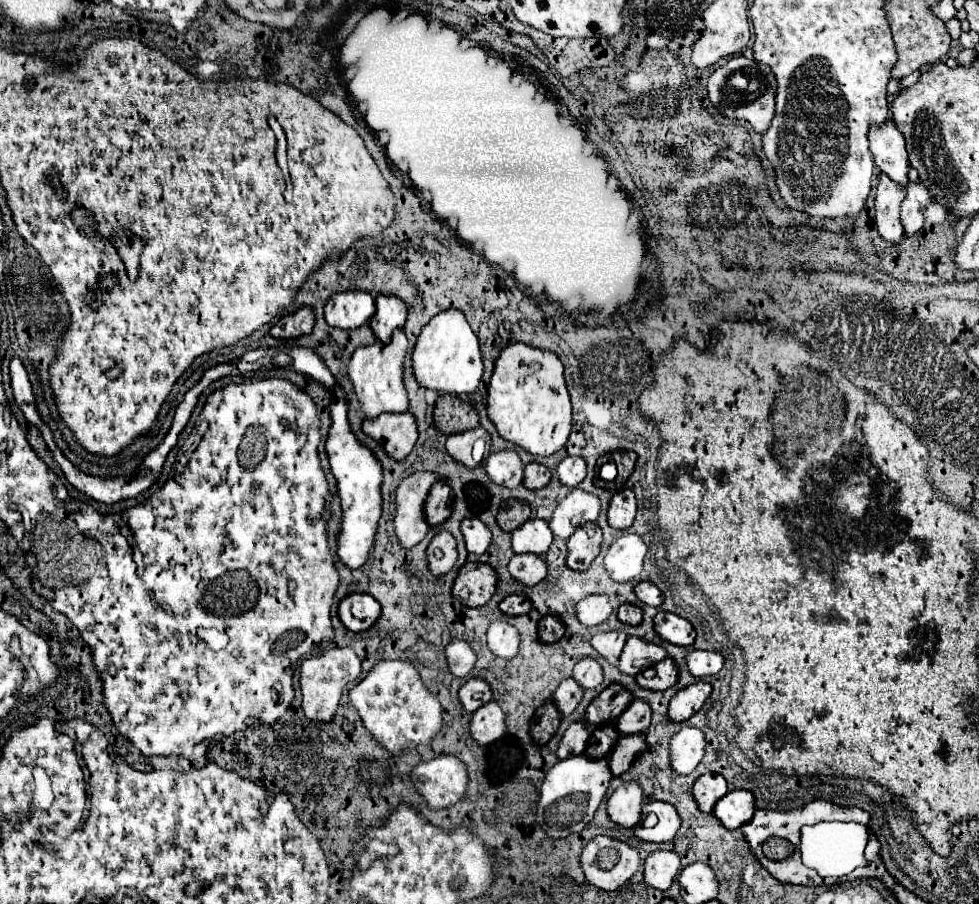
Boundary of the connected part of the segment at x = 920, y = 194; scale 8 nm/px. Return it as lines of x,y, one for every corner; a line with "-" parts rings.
910,183
908,185
908,195
902,201
902,225
906,231
906,237
912,237
922,229
924,223
924,211
928,203
932,201
932,195
924,183

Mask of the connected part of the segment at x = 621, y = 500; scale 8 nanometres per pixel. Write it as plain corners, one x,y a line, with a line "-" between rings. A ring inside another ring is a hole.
630,487
616,491
608,509
608,523
616,529
628,529
636,517
636,495

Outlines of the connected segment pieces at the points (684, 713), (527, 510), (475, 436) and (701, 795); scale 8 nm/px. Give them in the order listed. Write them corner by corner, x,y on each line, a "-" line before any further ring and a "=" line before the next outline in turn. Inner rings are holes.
700,681
700,683
694,683
694,685
680,689
670,701
668,717
676,723
690,719
696,711
700,711
700,707
710,697
710,693
712,693
712,685
706,681
=
506,499
498,513
498,525
504,531
518,529
526,519
530,519
532,507
522,499
=
482,427
448,435
448,439
446,439
446,451
448,451
456,461
460,461
462,465
474,467
476,463
474,463
474,459
472,459
472,445
474,445
478,439
484,439
484,441
486,441
486,453
484,453
484,457
488,457
488,455
490,455
492,437
490,437
490,433
488,433
486,429
482,429
=
704,773
694,783
694,799
704,813
712,813
714,805
728,793
726,779
716,773

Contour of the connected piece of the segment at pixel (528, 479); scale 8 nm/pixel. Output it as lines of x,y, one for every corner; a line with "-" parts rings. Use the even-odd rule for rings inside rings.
528,463
524,471
524,485
528,489
540,489
552,479
552,471
542,463

